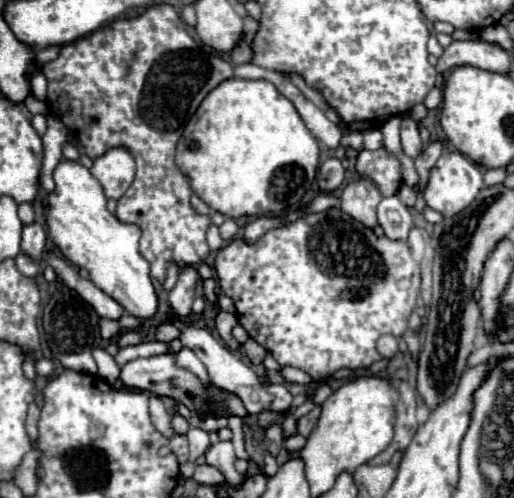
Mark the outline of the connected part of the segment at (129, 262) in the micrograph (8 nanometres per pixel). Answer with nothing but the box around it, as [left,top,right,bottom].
[47,162,159,320]

